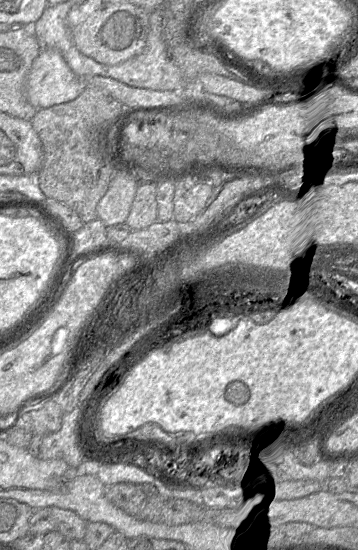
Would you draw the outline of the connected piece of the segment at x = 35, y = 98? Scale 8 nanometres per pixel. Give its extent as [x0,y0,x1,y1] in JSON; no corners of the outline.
[26,48,86,109]

